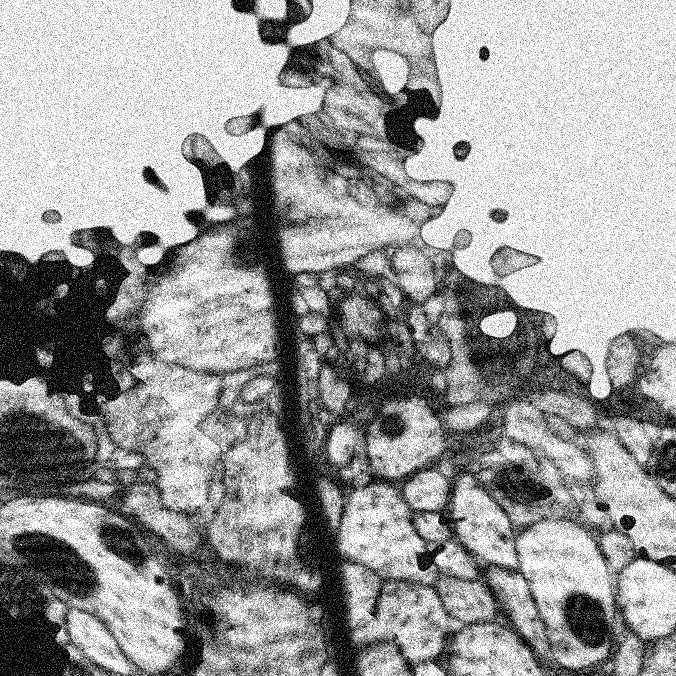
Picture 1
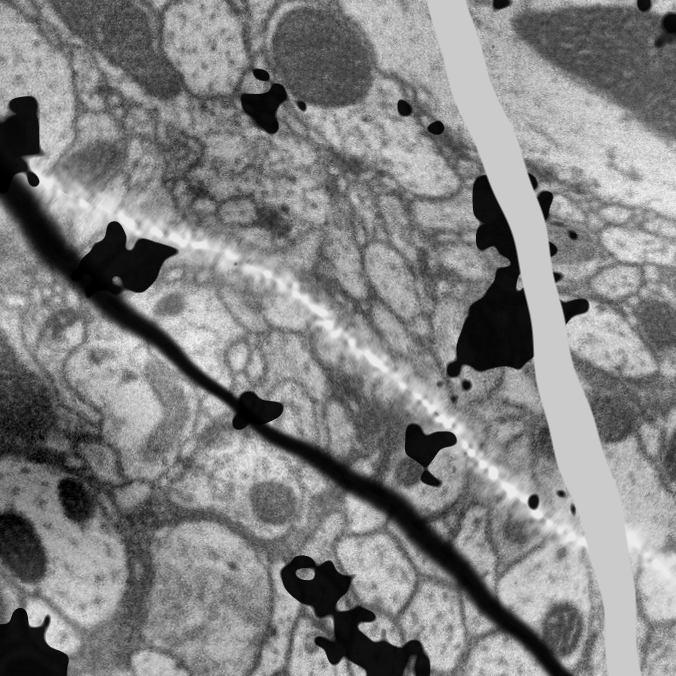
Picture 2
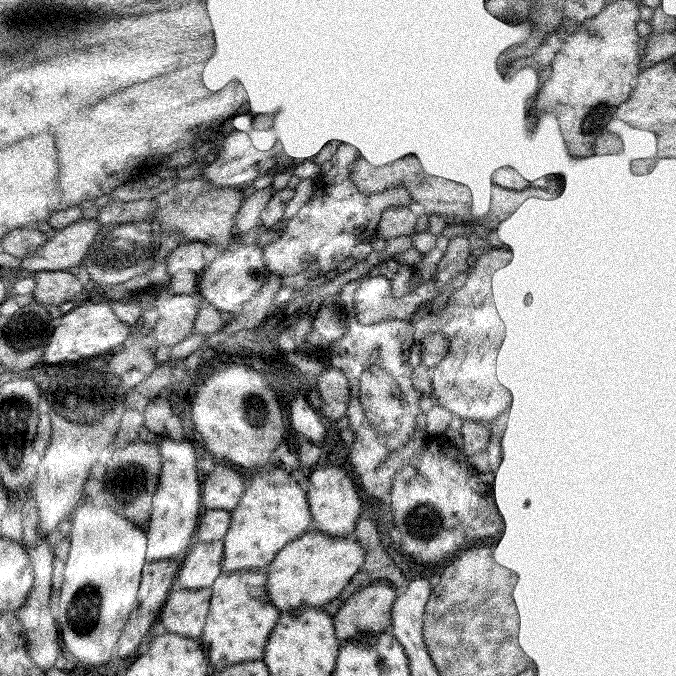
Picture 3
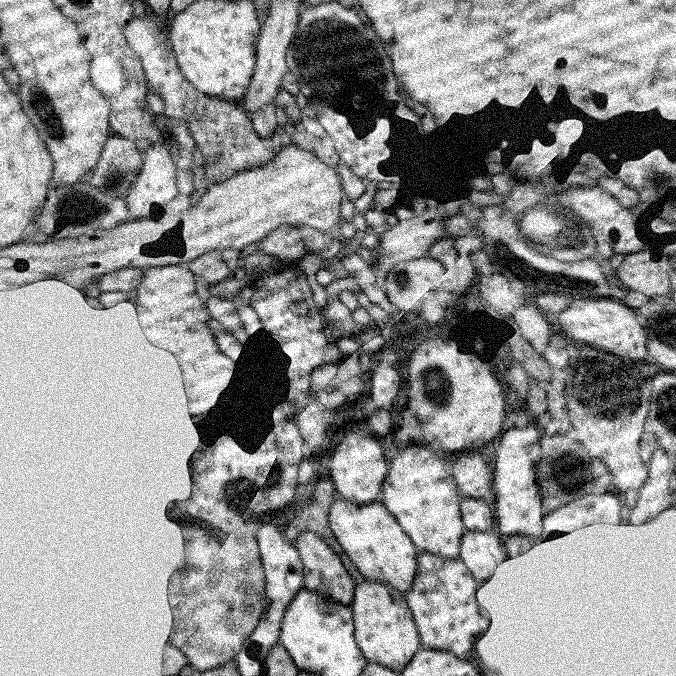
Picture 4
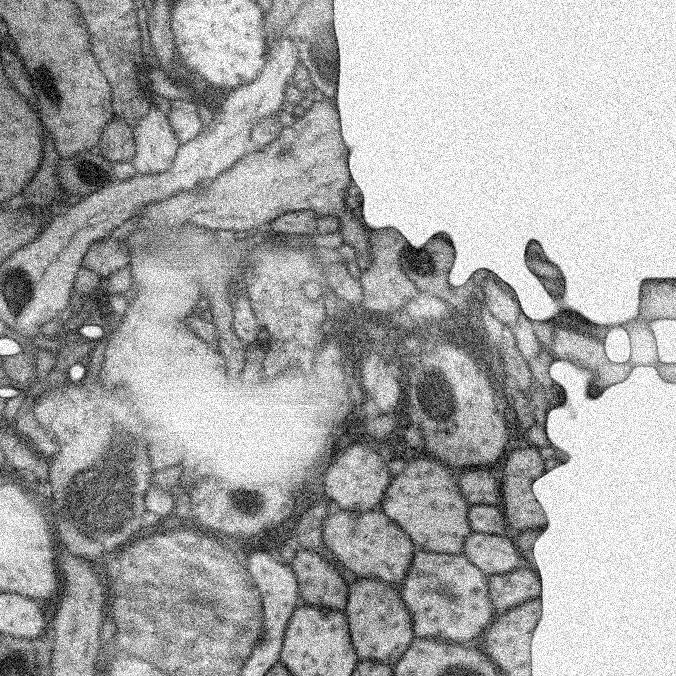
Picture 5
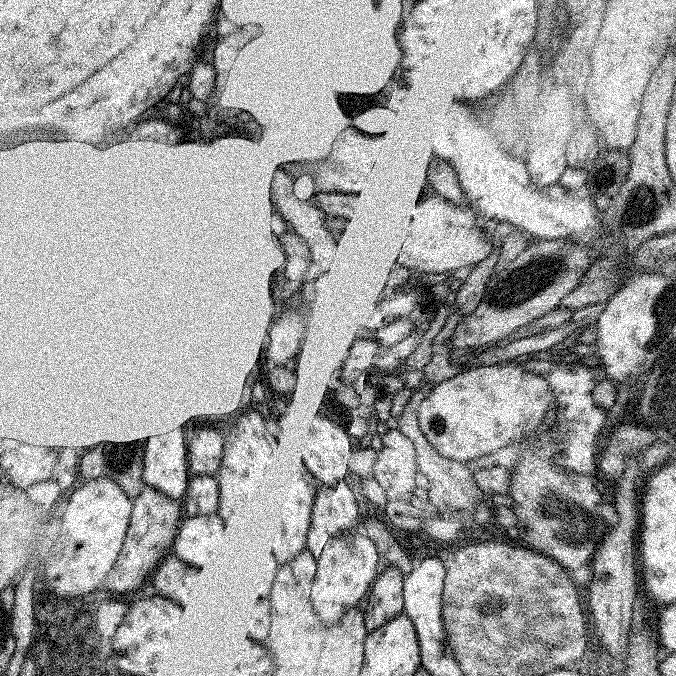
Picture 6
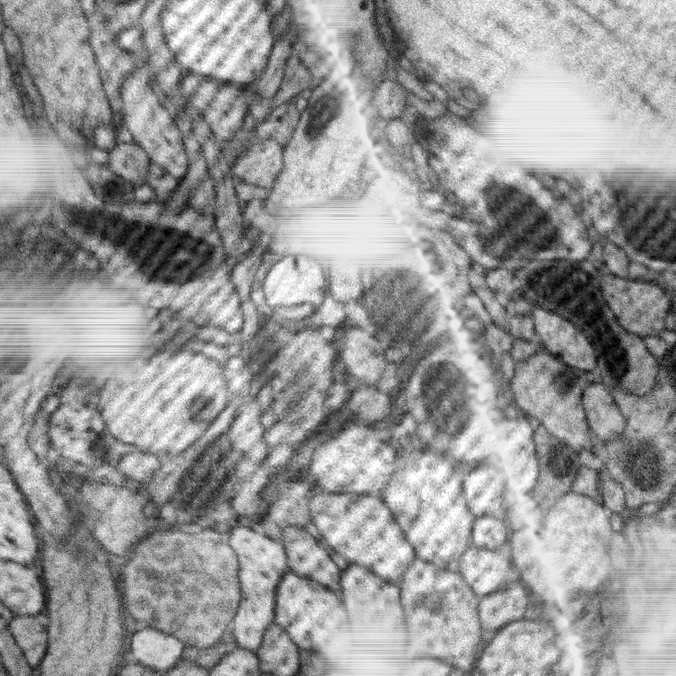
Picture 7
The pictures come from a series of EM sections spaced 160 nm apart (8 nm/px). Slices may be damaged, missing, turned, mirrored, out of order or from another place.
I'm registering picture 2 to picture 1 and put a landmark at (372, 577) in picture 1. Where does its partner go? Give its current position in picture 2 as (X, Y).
(410, 576)

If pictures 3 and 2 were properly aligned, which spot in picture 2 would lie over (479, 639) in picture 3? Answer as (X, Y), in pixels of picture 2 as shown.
(210, 609)

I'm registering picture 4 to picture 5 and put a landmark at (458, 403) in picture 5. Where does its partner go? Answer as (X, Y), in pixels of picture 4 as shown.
(452, 382)

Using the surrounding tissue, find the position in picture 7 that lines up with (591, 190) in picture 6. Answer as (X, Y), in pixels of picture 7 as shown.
(129, 195)

